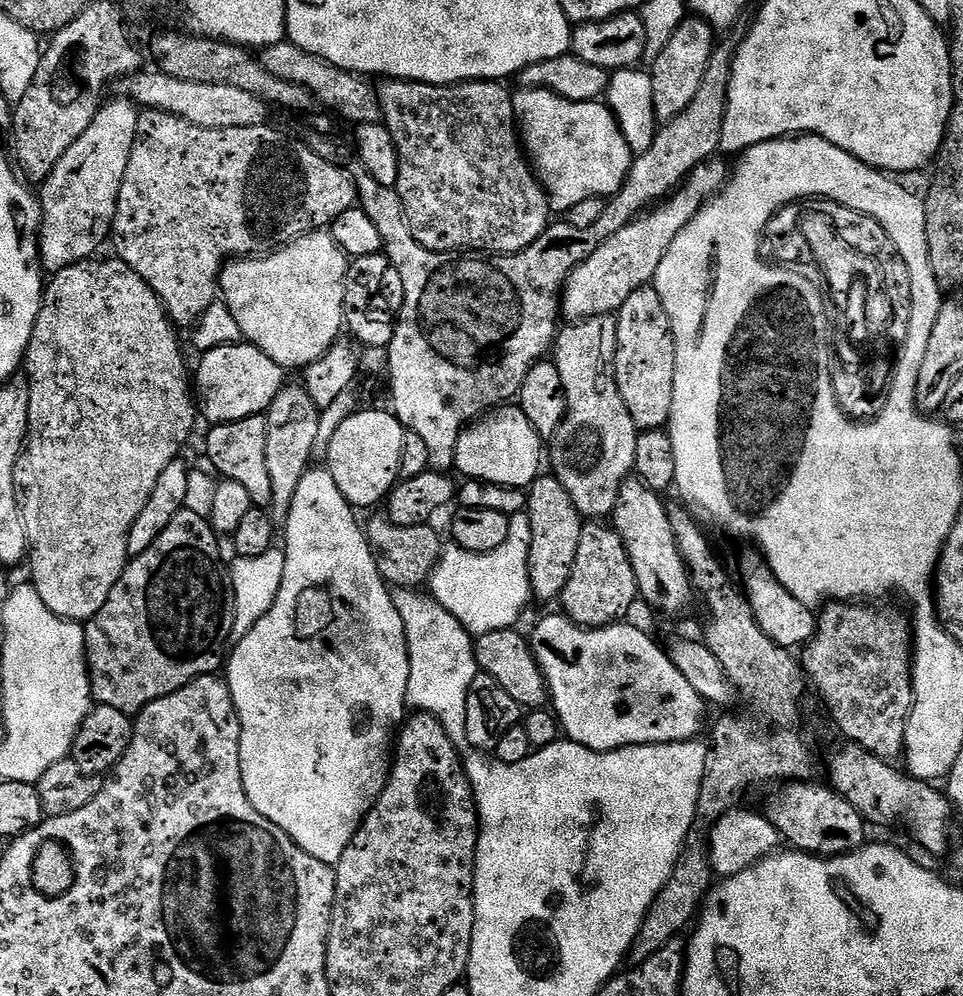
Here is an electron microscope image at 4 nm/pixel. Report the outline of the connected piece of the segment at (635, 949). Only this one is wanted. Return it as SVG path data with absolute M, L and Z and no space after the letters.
M693 830L688 833L686 847L674 866L672 876L666 882L666 886L662 886L658 898L654 898L654 902L642 922L640 932L632 943L630 960L633 965L646 962L646 958L650 958L650 954L662 950L662 946L666 946L666 942L677 939L681 935L680 931L684 927L687 929L697 919L704 897L708 895L714 884L712 864L708 861L708 853L705 848L706 836L703 831L700 833L699 830Z

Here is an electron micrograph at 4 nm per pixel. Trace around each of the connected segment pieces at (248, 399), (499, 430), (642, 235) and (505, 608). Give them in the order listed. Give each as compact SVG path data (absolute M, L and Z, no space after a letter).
M241 342L218 346L214 350L203 353L199 357L200 365L194 368L194 392L198 397L198 412L201 417L208 419L209 425L225 424L226 422L238 422L242 418L250 418L267 413L274 398L285 387L285 369L274 362L262 350L258 350L253 344Z
M497 406L475 419L461 432L456 447L455 471L469 480L485 480L511 488L527 489L541 475L542 437L530 426L530 418L519 406Z
M721 158L705 160L686 177L683 184L667 197L666 202L631 220L618 234L610 234L586 262L569 274L562 289L562 316L565 321L589 320L595 316L610 316L620 311L622 302L634 290L647 288L655 281L658 265L666 258L670 242L678 238L685 226L698 214L704 203L715 196L728 181L730 164Z
M527 511L510 519L506 542L493 552L467 552L454 543L441 551L440 561L432 572L430 595L473 637L490 634L494 630L515 629L528 600L533 599L532 583L528 577L528 547L530 522Z

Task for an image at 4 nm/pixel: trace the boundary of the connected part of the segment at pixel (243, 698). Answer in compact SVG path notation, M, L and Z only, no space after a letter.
M309 467L302 482L298 482L298 491L294 493L294 502L282 528L285 573L282 574L281 588L269 612L254 625L236 647L231 649L226 660L226 672L228 668L226 683L234 698L234 706L240 719L242 782L254 810L258 810L258 814L274 822L274 826L278 826L295 844L306 850L306 854L318 858L318 862L334 866L342 858L342 854L346 854L346 846L350 846L353 834L360 829L360 824L372 809L374 801L388 785L390 749L393 747L398 729L406 719L404 699L406 682L410 678L410 658L404 623L402 618L398 618L398 610L392 601L389 585L378 570L365 529L356 521L357 513L342 494L342 490L338 490L338 482L334 482L327 467L316 467Z

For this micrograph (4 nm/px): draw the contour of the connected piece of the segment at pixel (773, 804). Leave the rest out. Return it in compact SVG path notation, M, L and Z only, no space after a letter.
M797 778L784 782L768 800L766 815L768 820L780 832L785 841L788 840L798 852L809 852L811 856L845 856L863 848L866 843L864 828L866 821L856 808L837 794L836 789L824 784L811 784L808 778Z

